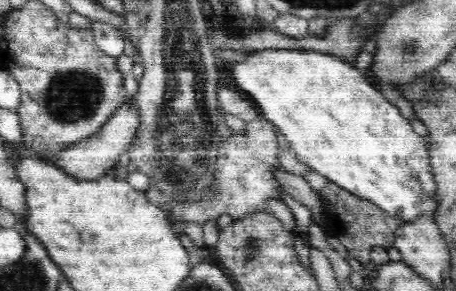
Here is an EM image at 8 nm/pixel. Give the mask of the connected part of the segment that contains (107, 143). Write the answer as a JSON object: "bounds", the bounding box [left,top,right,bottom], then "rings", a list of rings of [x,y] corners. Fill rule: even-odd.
{"bounds":[52,101,139,179],"rings":[[[136,101],[134,105],[123,103],[123,105],[117,107],[117,111],[109,117],[109,121],[106,121],[105,125],[99,129],[99,133],[83,138],[77,144],[71,144],[70,146],[60,148],[52,162],[55,163],[57,167],[64,168],[64,171],[67,171],[69,175],[76,176],[77,179],[99,179],[99,177],[111,172],[112,169],[117,166],[116,163],[119,162],[120,156],[128,152],[131,143],[133,143],[133,138],[137,133],[138,125],[139,112]]]}

